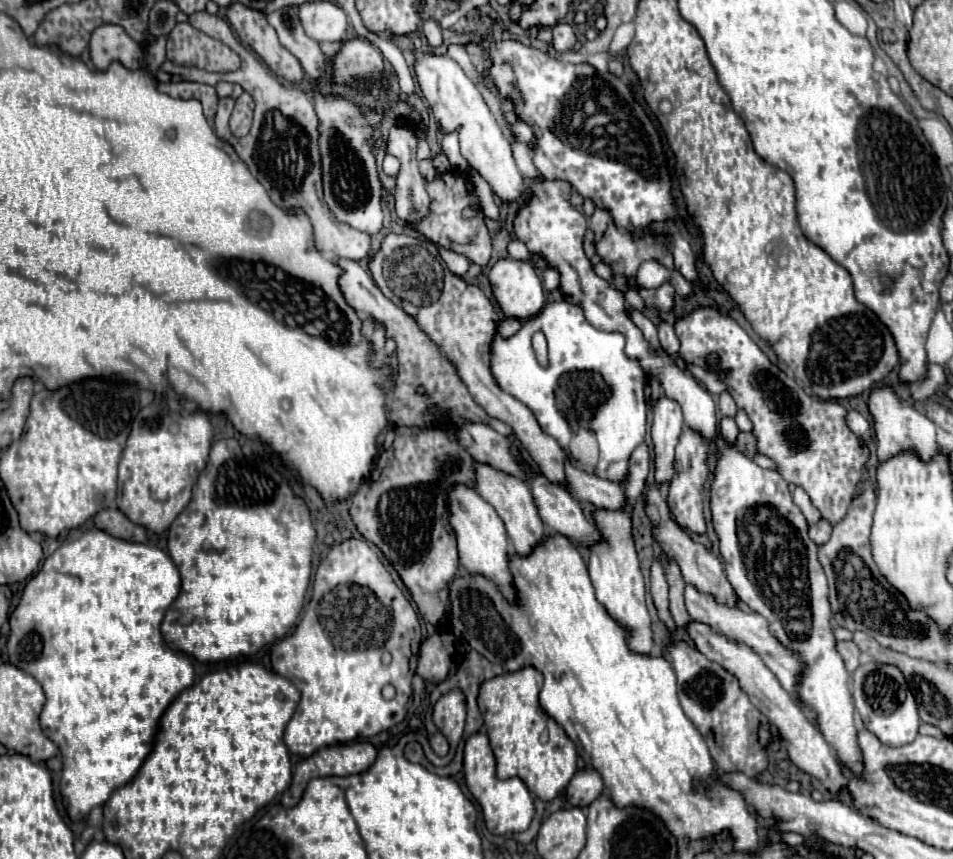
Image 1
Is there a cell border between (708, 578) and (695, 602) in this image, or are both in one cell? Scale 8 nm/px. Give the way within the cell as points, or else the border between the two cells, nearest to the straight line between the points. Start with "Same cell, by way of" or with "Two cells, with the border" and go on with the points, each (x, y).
Two cells, with the border (687, 584), (704, 595), (711, 595), (719, 604), (727, 605), (731, 608), (736, 608), (740, 605)

